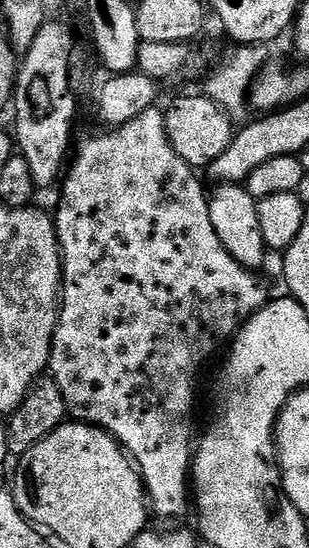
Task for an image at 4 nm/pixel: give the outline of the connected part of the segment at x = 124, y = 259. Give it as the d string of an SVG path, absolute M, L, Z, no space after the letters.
M151 109L145 111L143 115L136 117L132 121L128 121L124 126L107 130L102 134L106 135L98 135L95 139L86 139L79 147L77 144L76 154L73 156L72 162L65 172L64 182L61 184L61 187L63 186L62 208L60 208L59 211L56 211L56 226L58 228L58 243L62 246L62 294L60 296L60 306L58 309L58 324L54 330L54 344L50 346L50 366L48 371L54 380L54 384L60 389L60 393L64 393L67 412L69 412L77 422L101 427L103 431L109 432L114 439L122 444L122 450L134 460L138 470L142 473L142 484L146 486L149 510L153 512L153 514L155 511L162 519L178 519L185 513L186 499L188 503L188 496L192 491L192 464L196 450L196 431L194 435L194 390L198 387L198 374L201 373L202 366L204 366L222 346L223 350L223 348L233 340L234 336L237 335L238 330L240 330L265 303L267 303L268 294L266 295L265 285L254 276L257 274L240 261L236 261L236 257L232 257L232 253L228 253L228 249L224 249L224 245L220 241L216 229L212 229L208 191L205 191L205 189L202 188L201 181L194 176L197 175L195 168L188 166L188 164L178 156L176 149L172 149L172 141L168 141L168 137L166 136L166 116L161 110Z

